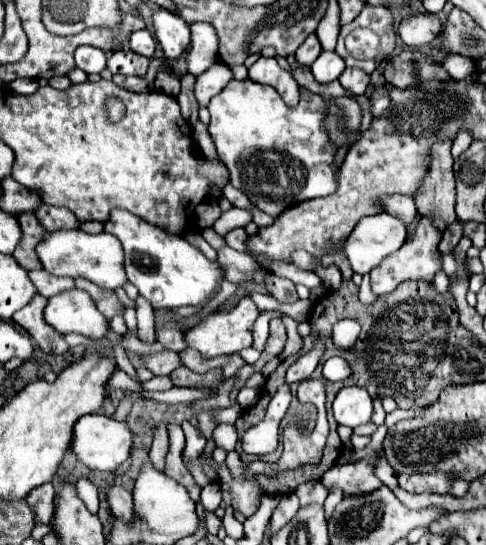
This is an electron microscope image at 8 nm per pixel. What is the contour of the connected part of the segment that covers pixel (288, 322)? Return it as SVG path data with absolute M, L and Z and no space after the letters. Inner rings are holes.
M281 316L281 320L283 320L285 328L287 328L287 344L285 344L285 350L281 352L281 360L285 360L287 356L301 352L303 338L299 336L299 332L297 332L297 322L295 322L293 318L289 318L289 316Z

